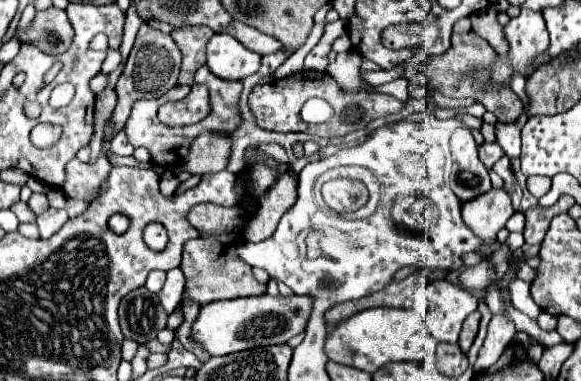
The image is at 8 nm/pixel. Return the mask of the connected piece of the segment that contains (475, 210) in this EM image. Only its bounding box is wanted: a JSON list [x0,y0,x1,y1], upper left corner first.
[463,188,513,244]

